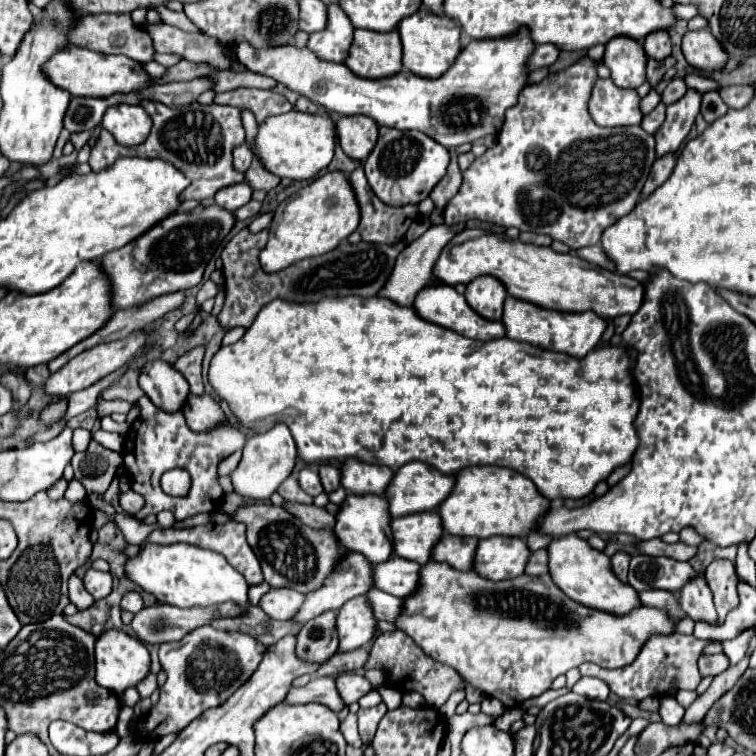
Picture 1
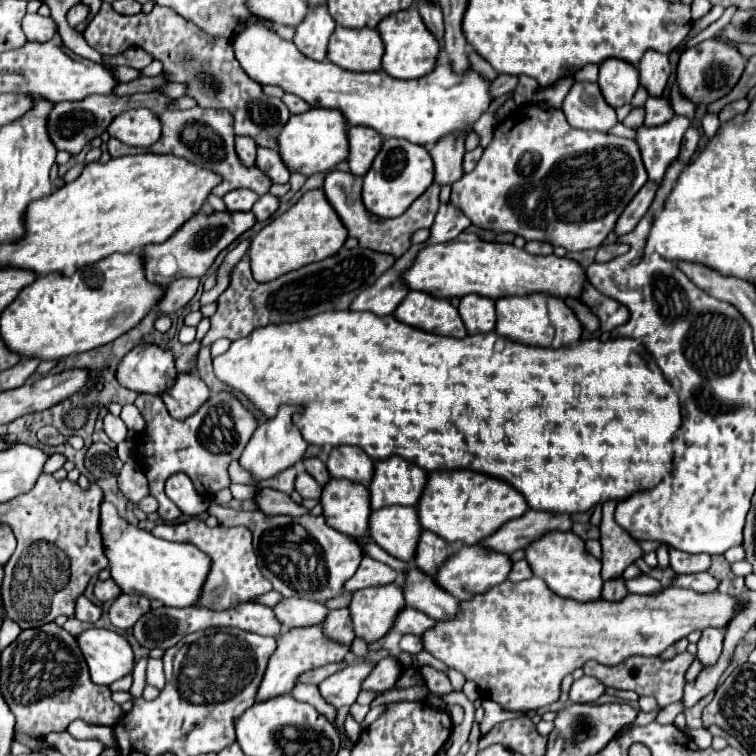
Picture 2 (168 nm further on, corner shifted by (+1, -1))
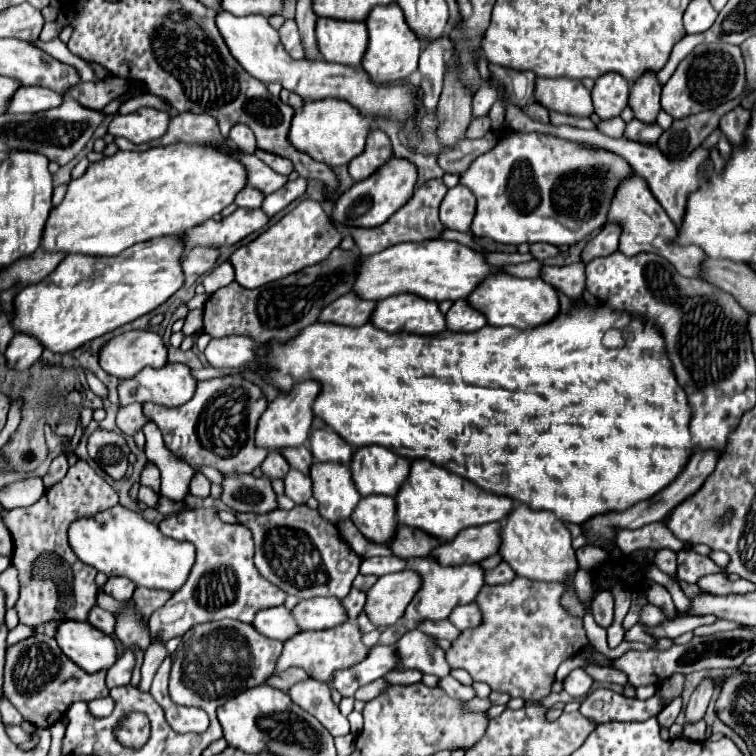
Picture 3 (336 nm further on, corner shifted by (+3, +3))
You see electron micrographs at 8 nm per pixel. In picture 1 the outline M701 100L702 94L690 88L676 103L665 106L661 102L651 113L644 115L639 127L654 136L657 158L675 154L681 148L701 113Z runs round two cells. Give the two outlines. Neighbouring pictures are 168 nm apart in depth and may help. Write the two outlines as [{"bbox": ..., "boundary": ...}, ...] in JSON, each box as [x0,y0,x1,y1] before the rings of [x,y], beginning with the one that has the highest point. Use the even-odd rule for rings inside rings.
[{"bbox":[653,88,702,158],"boundary":[[[690,88],[682,99],[667,106],[665,119],[653,134],[657,158],[675,154],[681,148],[698,114],[701,113],[701,100],[702,94]]]},{"bbox":[640,102,667,135],"boundary":[[[662,102],[652,110],[648,115],[644,115],[642,118],[642,122],[640,122],[640,126],[650,135],[655,134],[655,131],[658,131],[660,125],[663,123],[663,119],[665,119],[667,106],[665,106]]]}]

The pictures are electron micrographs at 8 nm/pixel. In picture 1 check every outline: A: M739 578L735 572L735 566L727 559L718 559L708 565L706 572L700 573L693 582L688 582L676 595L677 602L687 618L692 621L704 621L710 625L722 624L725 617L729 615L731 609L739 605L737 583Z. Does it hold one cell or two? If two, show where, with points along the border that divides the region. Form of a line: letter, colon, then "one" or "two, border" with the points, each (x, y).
A: two, border (704, 573), (705, 582), (711, 594), (719, 623)

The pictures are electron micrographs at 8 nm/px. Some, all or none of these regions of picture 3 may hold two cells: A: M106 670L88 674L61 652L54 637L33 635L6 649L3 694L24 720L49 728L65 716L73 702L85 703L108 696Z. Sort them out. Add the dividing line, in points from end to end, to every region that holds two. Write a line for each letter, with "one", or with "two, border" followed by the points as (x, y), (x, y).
A: one

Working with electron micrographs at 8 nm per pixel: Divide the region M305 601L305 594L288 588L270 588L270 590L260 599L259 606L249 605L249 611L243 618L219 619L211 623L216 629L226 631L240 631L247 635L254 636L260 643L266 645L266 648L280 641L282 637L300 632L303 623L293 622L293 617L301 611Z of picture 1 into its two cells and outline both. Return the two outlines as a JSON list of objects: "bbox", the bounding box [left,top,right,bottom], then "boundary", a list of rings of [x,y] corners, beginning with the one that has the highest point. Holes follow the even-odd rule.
[{"bbox":[259,588,305,620],"boundary":[[[270,588],[260,599],[259,607],[274,620],[293,620],[305,601],[305,594],[288,588]]]},{"bbox":[211,605,303,648],"boundary":[[[249,605],[249,611],[243,618],[219,619],[211,623],[216,629],[226,631],[240,631],[254,636],[266,648],[280,641],[282,637],[300,632],[303,623],[288,621],[277,621],[268,617],[259,606]]]}]

